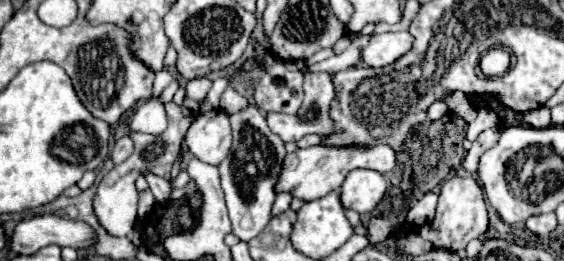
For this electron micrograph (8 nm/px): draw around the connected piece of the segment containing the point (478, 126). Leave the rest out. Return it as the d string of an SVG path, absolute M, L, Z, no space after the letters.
M480 110L480 112L478 112L478 118L468 124L468 134L466 134L466 138L468 138L468 140L476 140L476 136L478 136L480 132L484 132L486 128L498 126L498 122L498 116L496 116L492 110Z

